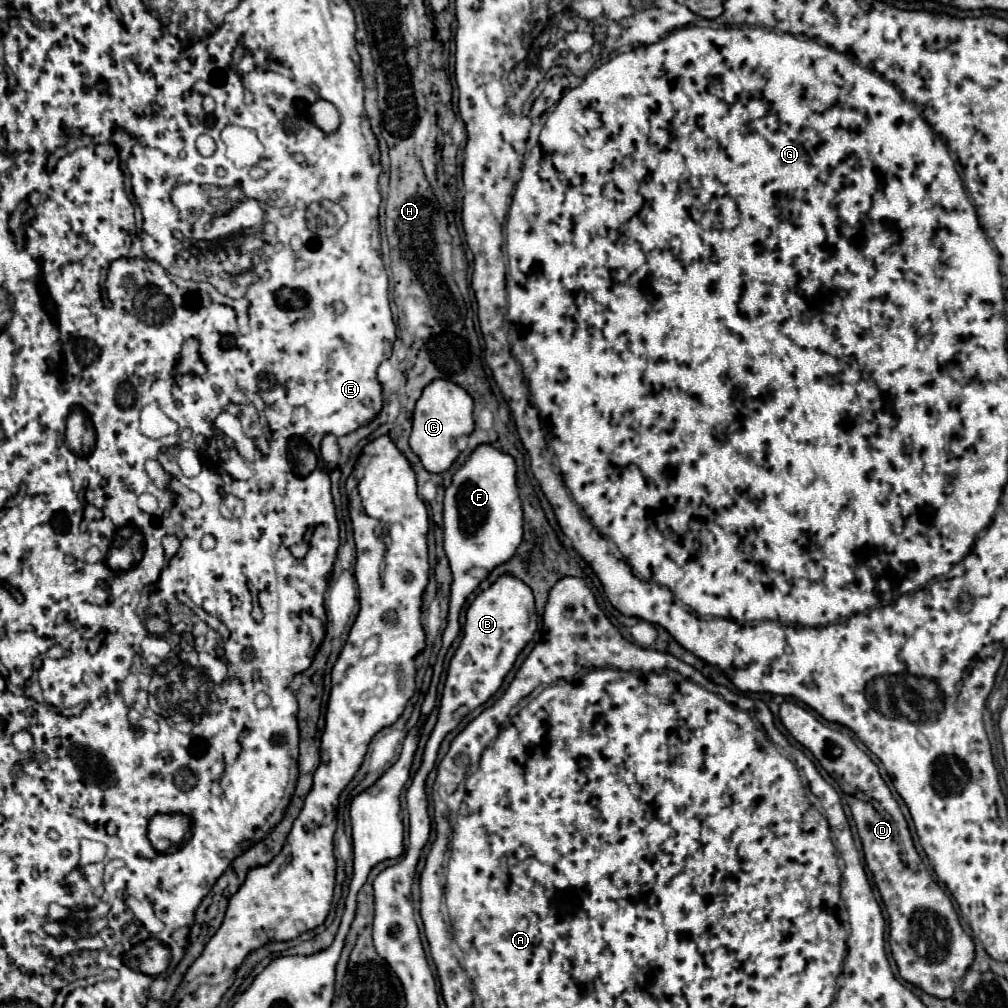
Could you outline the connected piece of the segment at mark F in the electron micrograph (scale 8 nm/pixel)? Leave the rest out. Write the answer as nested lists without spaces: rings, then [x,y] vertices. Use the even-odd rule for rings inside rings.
[[[478,444],[468,460],[458,468],[452,476],[452,484],[444,494],[444,552],[452,568],[452,586],[450,586],[450,608],[448,608],[448,624],[442,634],[442,650],[448,650],[454,638],[460,632],[460,610],[470,592],[478,588],[478,584],[490,574],[492,568],[510,560],[516,548],[522,542],[522,504],[518,498],[516,486],[516,462],[510,454],[500,452],[492,444]]]

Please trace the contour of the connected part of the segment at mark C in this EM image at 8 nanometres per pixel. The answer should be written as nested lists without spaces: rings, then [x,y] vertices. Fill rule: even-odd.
[[[436,378],[422,390],[422,396],[418,398],[414,416],[412,416],[410,448],[418,454],[422,466],[428,472],[434,472],[434,474],[444,472],[458,458],[456,438],[462,434],[470,434],[474,430],[472,408],[474,408],[472,396],[462,386],[458,386],[450,380]]]

